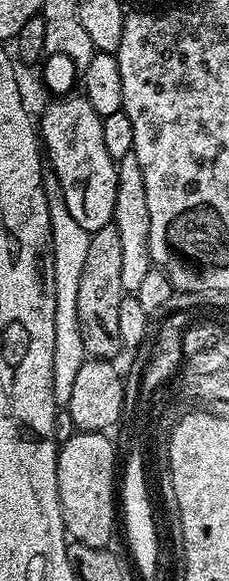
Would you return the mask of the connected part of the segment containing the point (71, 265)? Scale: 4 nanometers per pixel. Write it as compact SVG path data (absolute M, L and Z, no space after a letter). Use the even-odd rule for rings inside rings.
M58 209L56 227L50 227L50 233L54 269L54 401L57 405L66 405L74 390L78 369L82 369L86 358L79 329L78 287L86 253L90 249L90 232L70 217L70 209Z

